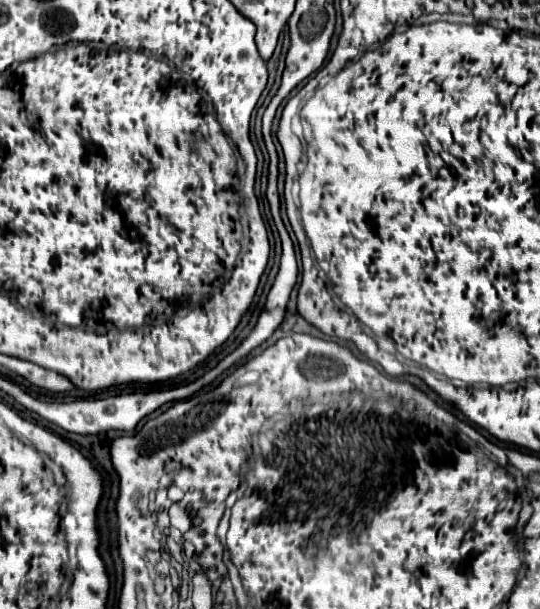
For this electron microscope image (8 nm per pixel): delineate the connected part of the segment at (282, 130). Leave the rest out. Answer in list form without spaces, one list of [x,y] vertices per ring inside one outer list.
[[[309,83],[291,101],[288,101],[277,129],[277,139],[279,139],[279,143],[283,147],[283,155],[285,155],[285,179],[293,179],[297,175],[297,165],[301,163],[301,157],[303,157],[301,141],[291,131],[291,119],[295,113],[299,113],[297,107],[303,101],[303,95],[309,95]]]

